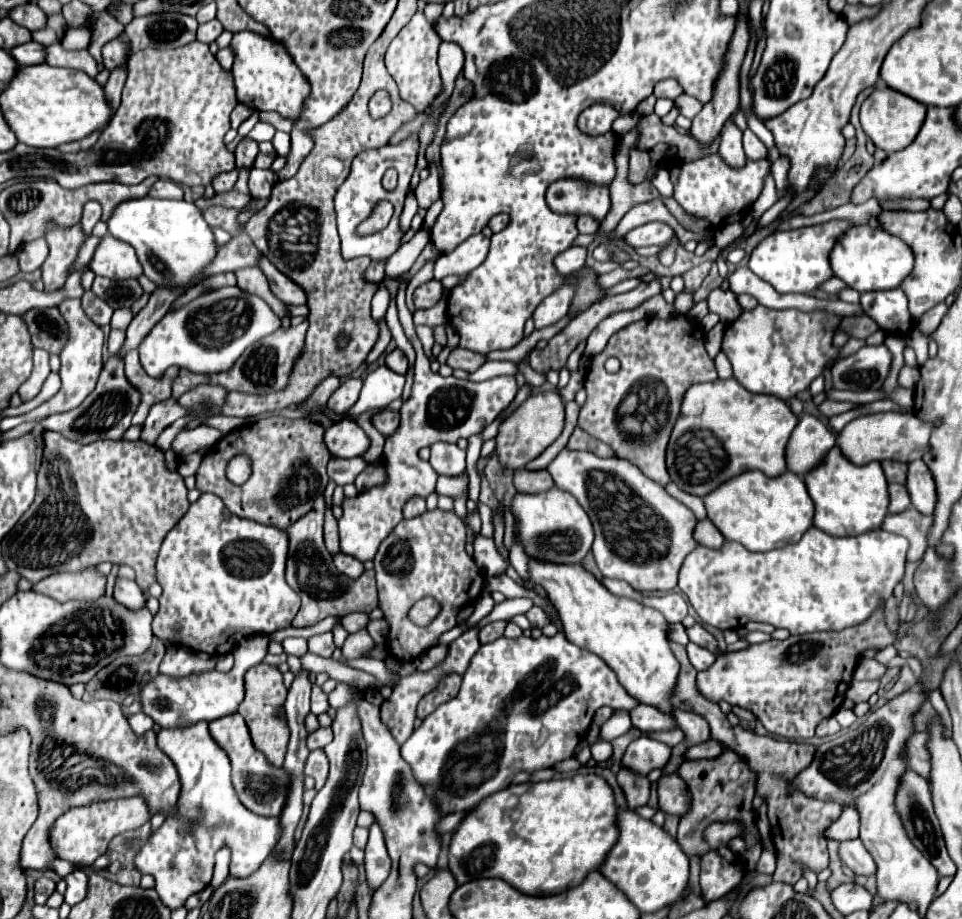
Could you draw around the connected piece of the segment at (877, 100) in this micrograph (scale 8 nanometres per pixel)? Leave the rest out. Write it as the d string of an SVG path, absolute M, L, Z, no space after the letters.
M882 87L882 89L874 89L872 95L862 103L860 123L862 123L864 133L872 139L872 143L878 149L892 153L892 151L900 151L900 149L908 147L914 141L914 137L918 135L918 131L926 119L926 109L928 107L918 103L916 99L910 99L890 87Z

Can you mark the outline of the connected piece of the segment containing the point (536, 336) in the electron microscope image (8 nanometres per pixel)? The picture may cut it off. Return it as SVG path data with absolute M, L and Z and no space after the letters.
M564 317L562 321L558 321L558 323L552 325L552 327L546 327L546 329L542 329L542 331L534 331L530 337L525 337L520 343L508 350L495 350L487 353L486 359L509 360L513 362L522 361L527 354L536 347L540 339L546 339L546 341L548 341L552 335L560 333L560 331L568 325L568 321L570 321L570 319Z

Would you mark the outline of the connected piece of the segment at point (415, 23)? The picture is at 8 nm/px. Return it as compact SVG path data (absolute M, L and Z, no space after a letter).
M417 11L412 17L412 21L396 35L396 39L390 43L390 47L386 51L388 73L398 83L402 99L416 107L418 113L422 113L430 105L430 101L440 93L440 87L442 87L437 63L440 43L442 43L442 39L438 39L438 33L426 21L424 13Z

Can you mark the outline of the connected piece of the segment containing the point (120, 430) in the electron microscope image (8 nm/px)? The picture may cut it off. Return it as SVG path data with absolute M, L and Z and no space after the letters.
M110 357L104 363L104 369L100 373L96 389L84 399L84 403L80 407L72 409L72 411L56 413L56 415L48 417L46 421L42 421L42 427L58 431L64 437L74 439L74 441L84 443L84 445L92 443L92 441L98 441L98 439L114 439L116 441L116 439L122 439L122 435L128 431L130 419L132 419L138 403L140 403L140 395L126 381L122 361L118 363L116 357Z

